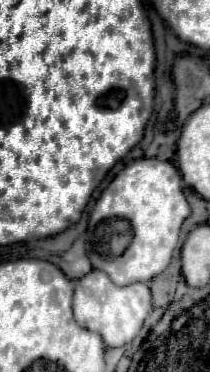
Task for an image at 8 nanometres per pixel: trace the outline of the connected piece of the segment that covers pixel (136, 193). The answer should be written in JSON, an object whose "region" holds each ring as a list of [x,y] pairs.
{"region":[[[138,158],[128,164],[102,192],[94,210],[90,212],[88,224],[98,224],[106,218],[126,218],[132,224],[132,242],[122,256],[112,258],[112,266],[102,256],[90,256],[94,268],[104,270],[118,286],[132,282],[148,282],[170,264],[172,252],[178,244],[180,226],[190,216],[190,204],[182,194],[182,176],[172,162],[158,158]]]}

